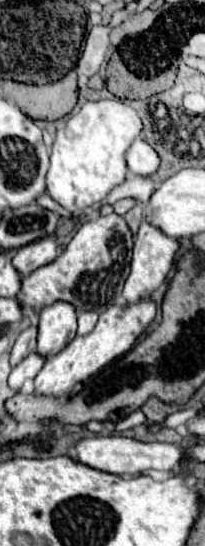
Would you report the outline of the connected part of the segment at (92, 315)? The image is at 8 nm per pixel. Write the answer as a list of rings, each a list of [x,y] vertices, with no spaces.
[[[80,312],[78,314],[78,330],[76,330],[76,334],[78,336],[88,334],[94,328],[94,322],[96,320],[98,320],[98,314],[96,312]]]

